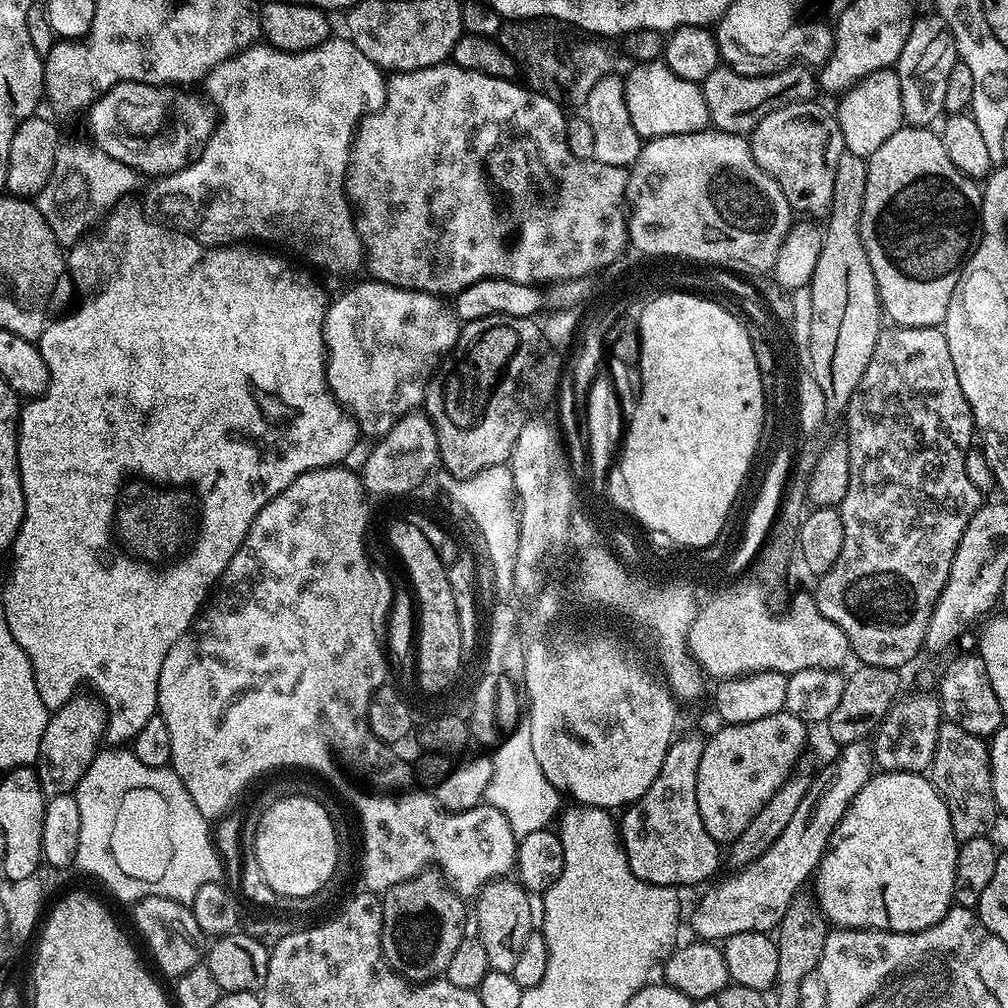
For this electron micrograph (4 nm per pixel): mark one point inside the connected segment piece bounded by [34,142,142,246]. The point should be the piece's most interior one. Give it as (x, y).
(86, 184)

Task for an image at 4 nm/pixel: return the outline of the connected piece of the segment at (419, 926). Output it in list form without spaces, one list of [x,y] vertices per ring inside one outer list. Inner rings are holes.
[[[425,870],[388,889],[382,903],[384,920],[380,924],[380,945],[391,968],[412,982],[443,977],[450,958],[466,937],[465,901],[460,893],[439,871]]]

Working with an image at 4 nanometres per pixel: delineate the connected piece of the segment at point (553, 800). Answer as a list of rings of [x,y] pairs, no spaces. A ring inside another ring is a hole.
[[[530,754],[524,756],[495,756],[491,757],[492,777],[486,793],[487,803],[497,808],[510,822],[517,837],[530,834],[539,828],[548,828],[554,817],[561,811],[562,793],[553,788],[552,783],[542,774],[542,766]]]

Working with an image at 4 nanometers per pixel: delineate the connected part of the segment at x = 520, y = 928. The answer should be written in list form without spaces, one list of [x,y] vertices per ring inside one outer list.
[[[497,878],[488,881],[474,897],[476,903],[475,935],[486,950],[489,969],[493,972],[512,972],[514,962],[522,950],[522,942],[533,932],[533,897],[512,878]]]

